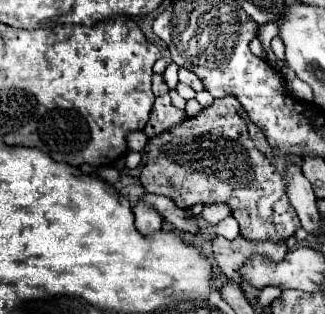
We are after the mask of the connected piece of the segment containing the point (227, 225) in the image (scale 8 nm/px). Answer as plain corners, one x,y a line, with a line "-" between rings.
227,216
223,222
219,222
217,226
213,226
211,232
213,234
221,234
221,236
225,236
225,238
231,240
231,238
239,236
239,224
237,224
237,220
233,216

